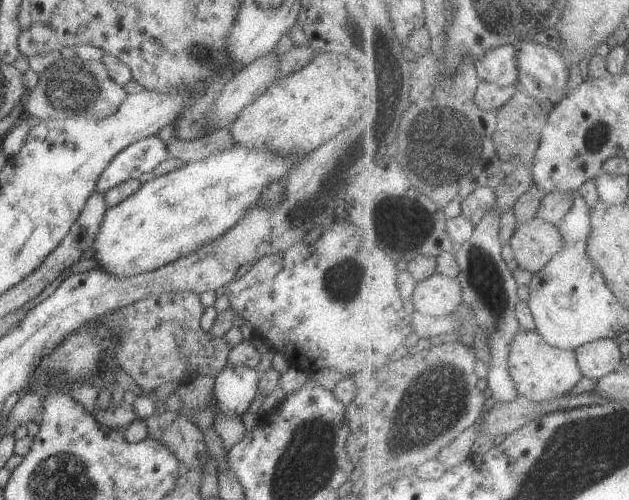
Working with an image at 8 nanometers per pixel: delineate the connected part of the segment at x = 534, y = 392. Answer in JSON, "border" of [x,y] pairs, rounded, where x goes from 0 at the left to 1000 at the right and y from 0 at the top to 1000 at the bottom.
{"border":[[[830,656],[816,686],[812,708],[812,752],[827,788],[846,802],[874,804],[905,790],[928,754],[916,702],[876,690],[855,660]]]}

